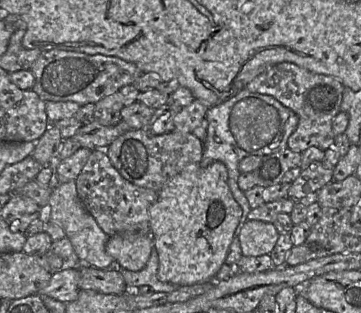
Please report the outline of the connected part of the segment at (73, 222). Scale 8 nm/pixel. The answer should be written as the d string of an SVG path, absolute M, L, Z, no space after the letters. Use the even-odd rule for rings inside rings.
M75 181L59 184L52 193L45 210L46 219L50 219L63 228L66 237L81 262L96 269L106 270L115 267L114 259L106 252L109 236L99 227L94 217L86 210L78 197Z

